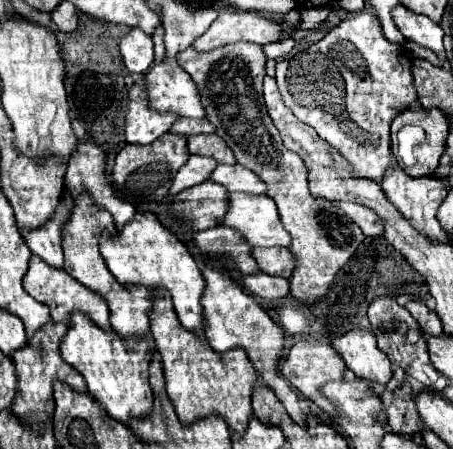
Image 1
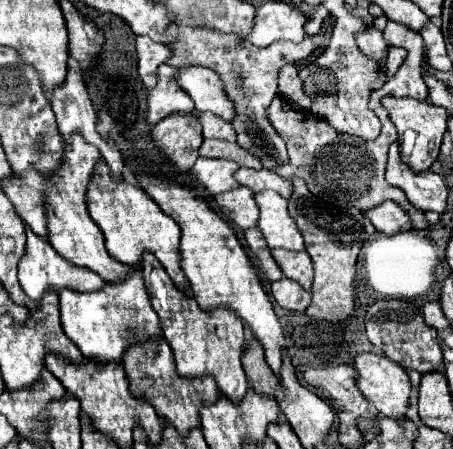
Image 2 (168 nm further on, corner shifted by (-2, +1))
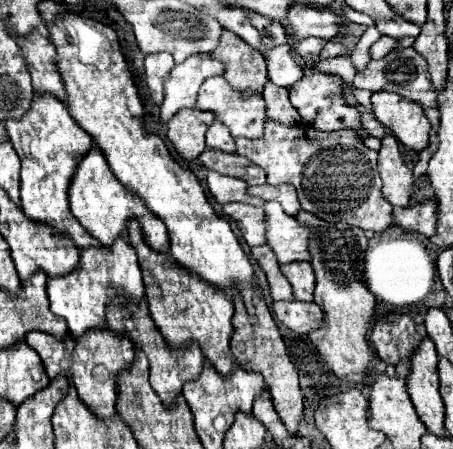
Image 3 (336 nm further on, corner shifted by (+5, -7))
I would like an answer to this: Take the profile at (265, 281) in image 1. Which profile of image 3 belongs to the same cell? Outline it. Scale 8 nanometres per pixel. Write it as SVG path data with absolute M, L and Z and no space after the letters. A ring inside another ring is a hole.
M274 302L276 318L298 334L308 334L324 322L324 312L314 302Z

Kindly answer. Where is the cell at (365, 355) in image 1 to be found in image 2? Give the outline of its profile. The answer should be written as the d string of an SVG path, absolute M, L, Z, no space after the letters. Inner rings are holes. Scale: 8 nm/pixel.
M359 352L353 360L353 368L357 372L357 386L363 392L363 396L377 408L377 412L389 416L389 418L403 418L407 416L407 402L409 402L409 392L411 392L411 384L409 384L409 376L407 372L391 362L387 356L383 354L375 354L375 352Z

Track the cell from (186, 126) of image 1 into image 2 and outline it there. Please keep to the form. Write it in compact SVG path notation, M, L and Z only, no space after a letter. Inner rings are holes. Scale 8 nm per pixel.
M203 112L203 114L197 114L197 120L203 126L205 138L221 138L221 140L235 142L235 130L231 128L229 122L221 120L219 116L215 116L211 112Z

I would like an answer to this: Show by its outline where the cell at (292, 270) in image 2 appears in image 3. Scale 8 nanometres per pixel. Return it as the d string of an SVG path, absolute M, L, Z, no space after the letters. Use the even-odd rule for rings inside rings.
M290 262L290 264L282 264L280 268L292 284L294 298L302 302L310 302L314 298L314 284L316 284L310 262Z

